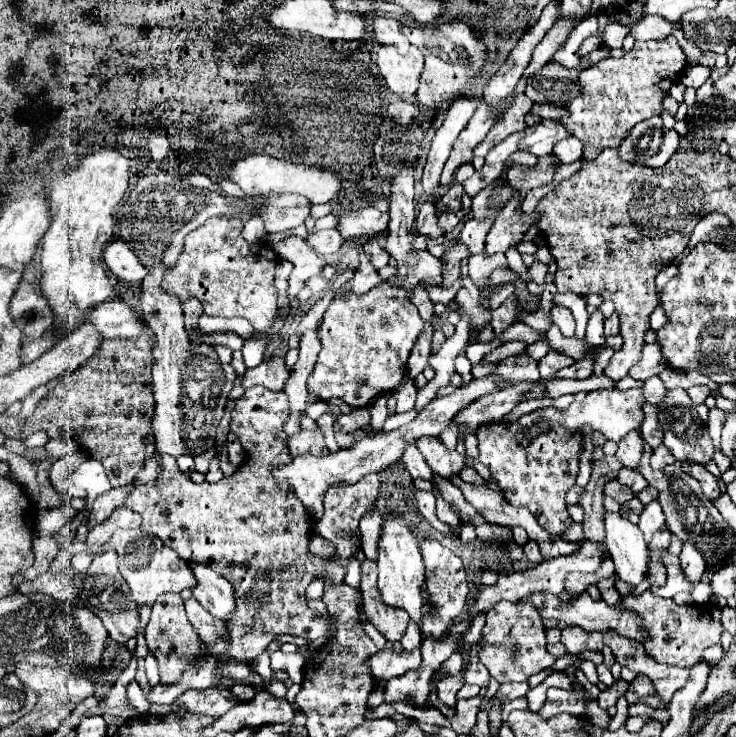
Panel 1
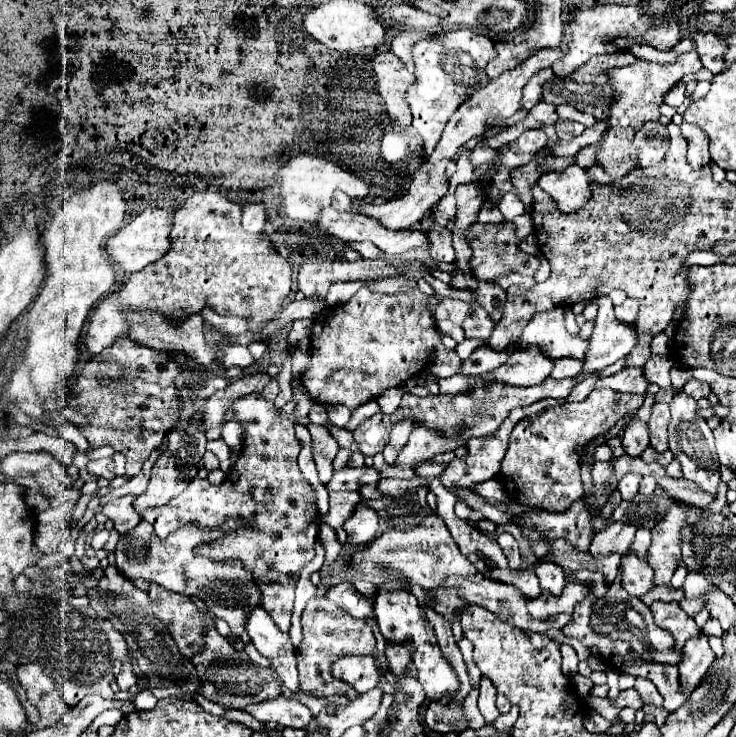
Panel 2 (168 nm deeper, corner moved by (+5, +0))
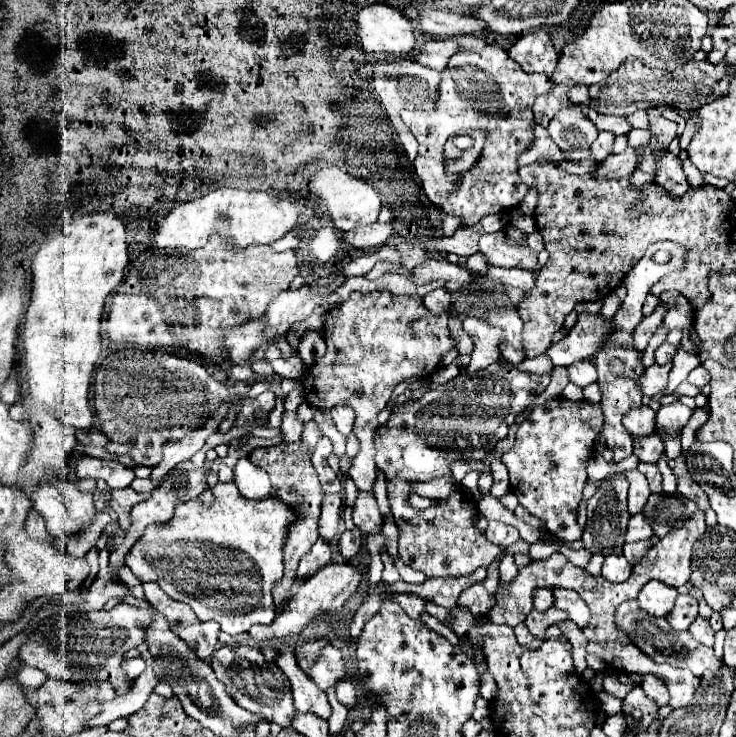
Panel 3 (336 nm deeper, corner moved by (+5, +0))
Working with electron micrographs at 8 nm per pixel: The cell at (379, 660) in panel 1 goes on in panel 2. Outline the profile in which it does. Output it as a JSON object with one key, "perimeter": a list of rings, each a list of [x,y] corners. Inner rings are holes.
{"perimeter":[[[371,655],[339,659],[337,663],[333,663],[333,673],[359,693],[373,689],[381,679],[379,665]]]}

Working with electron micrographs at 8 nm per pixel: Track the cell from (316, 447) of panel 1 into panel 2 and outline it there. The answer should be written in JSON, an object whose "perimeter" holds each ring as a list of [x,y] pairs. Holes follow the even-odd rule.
{"perimeter":[[[309,423],[307,425],[309,433],[311,433],[311,443],[313,443],[313,459],[315,459],[315,465],[317,465],[317,471],[319,471],[319,479],[327,485],[331,475],[333,475],[333,459],[339,451],[339,445],[337,441],[333,439],[333,435],[323,427],[323,425],[315,425],[315,423]]]}

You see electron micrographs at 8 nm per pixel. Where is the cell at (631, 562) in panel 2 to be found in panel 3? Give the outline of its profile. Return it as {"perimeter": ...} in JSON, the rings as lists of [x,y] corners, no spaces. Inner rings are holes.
{"perimeter":[[[649,581],[641,593],[639,593],[639,605],[643,611],[647,611],[653,617],[667,617],[673,611],[675,599],[677,599],[677,589],[667,587],[661,581]]]}

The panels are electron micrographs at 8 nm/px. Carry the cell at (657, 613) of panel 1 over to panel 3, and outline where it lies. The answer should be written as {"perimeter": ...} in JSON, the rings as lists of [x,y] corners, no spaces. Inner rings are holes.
{"perimeter":[[[679,595],[667,621],[673,629],[685,631],[695,617],[697,617],[697,599],[691,595]]]}

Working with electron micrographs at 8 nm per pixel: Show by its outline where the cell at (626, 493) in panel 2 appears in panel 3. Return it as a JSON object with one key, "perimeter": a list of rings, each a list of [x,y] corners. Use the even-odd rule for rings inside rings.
{"perimeter":[[[637,469],[627,471],[627,475],[629,475],[629,513],[635,515],[635,513],[643,511],[649,495],[651,495],[651,489],[649,489],[645,475],[639,473]]]}

